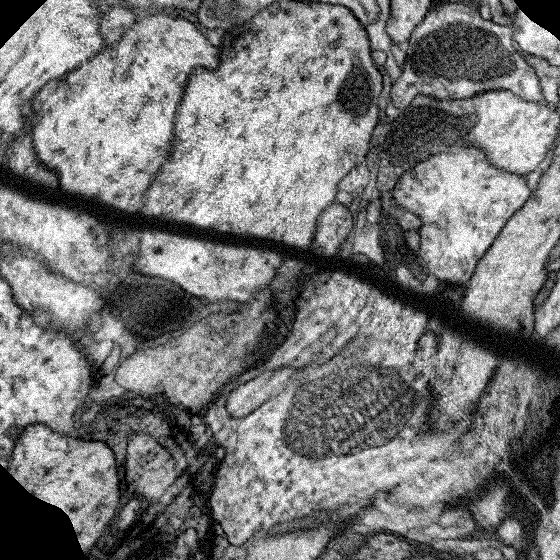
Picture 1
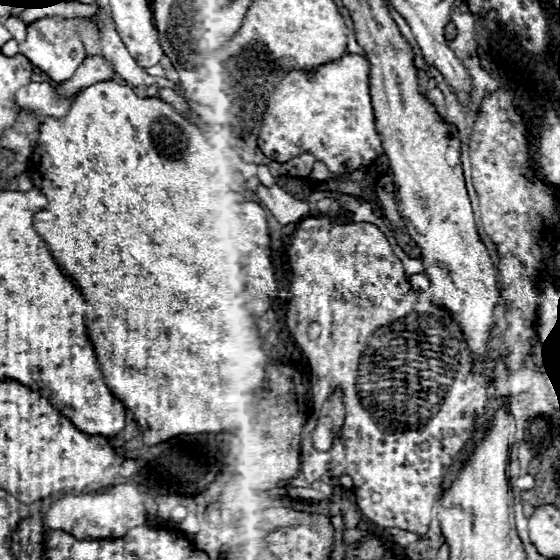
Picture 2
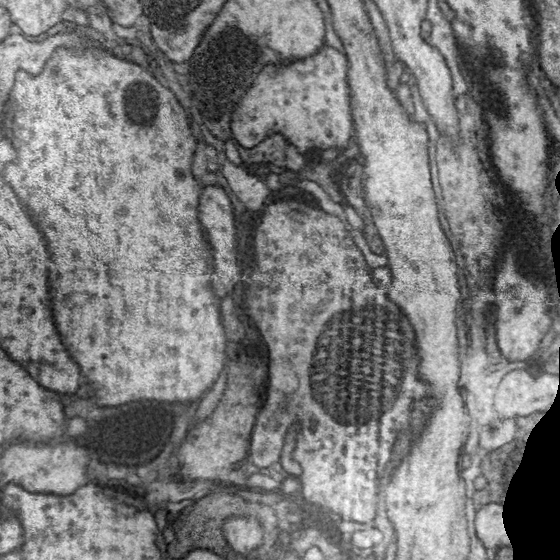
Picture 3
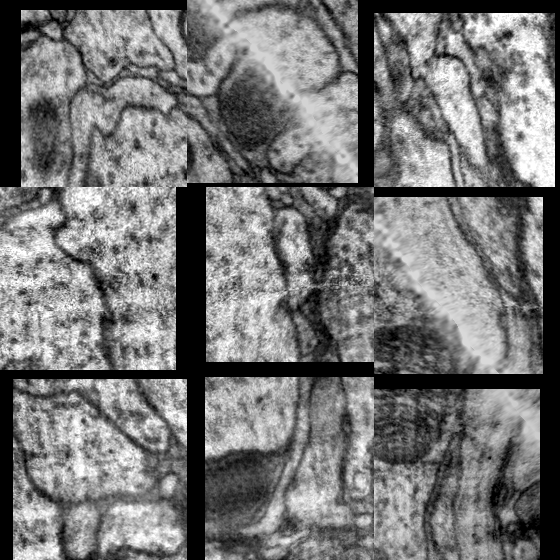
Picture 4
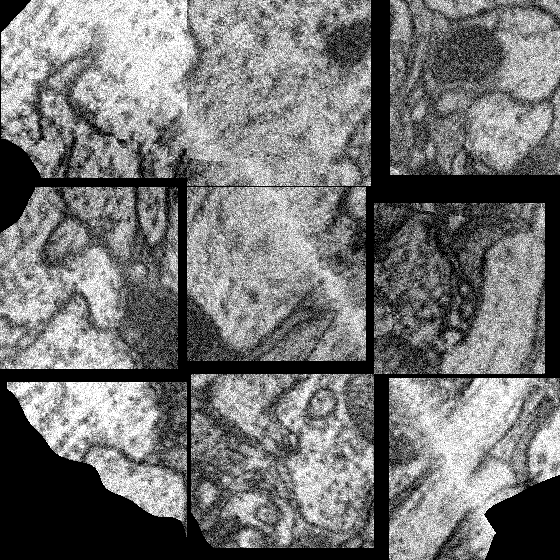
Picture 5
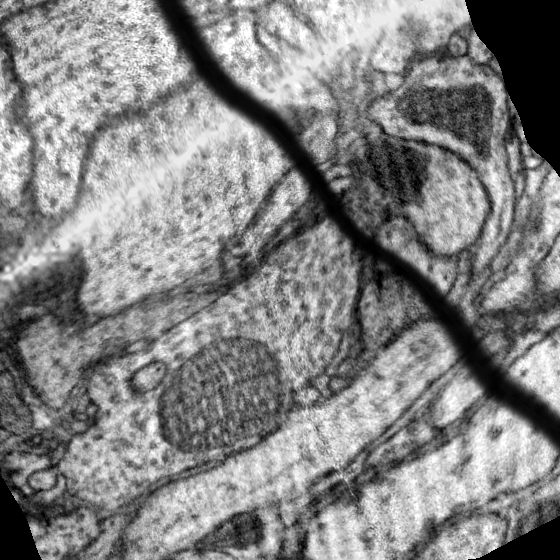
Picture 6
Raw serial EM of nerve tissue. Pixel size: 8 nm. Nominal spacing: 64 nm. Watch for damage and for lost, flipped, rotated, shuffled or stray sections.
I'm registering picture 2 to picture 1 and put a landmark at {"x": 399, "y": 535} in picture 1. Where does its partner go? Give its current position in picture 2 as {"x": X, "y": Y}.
{"x": 535, "y": 411}

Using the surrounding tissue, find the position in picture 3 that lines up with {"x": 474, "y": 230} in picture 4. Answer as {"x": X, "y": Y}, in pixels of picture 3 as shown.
{"x": 455, "y": 226}

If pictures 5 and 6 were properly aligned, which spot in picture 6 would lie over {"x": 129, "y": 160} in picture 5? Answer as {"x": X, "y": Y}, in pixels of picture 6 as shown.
{"x": 14, "y": 107}

